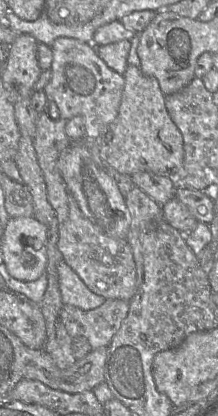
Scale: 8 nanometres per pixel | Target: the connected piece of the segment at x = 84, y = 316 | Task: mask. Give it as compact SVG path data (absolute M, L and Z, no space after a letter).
M106 299L103 304L90 310L83 310L72 305L64 304L61 311L61 319L68 334L72 338L78 336L86 337L91 349L108 347L113 336L119 330L122 321L126 318L129 305L129 301L122 299Z

